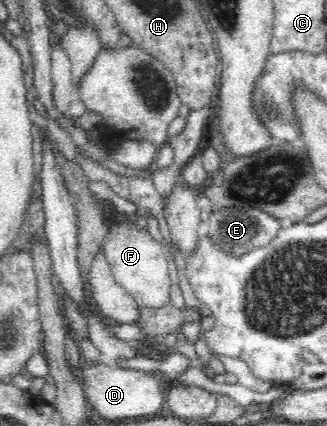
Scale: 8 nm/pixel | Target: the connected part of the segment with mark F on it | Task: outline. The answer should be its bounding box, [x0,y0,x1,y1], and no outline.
[101,220,173,309]

